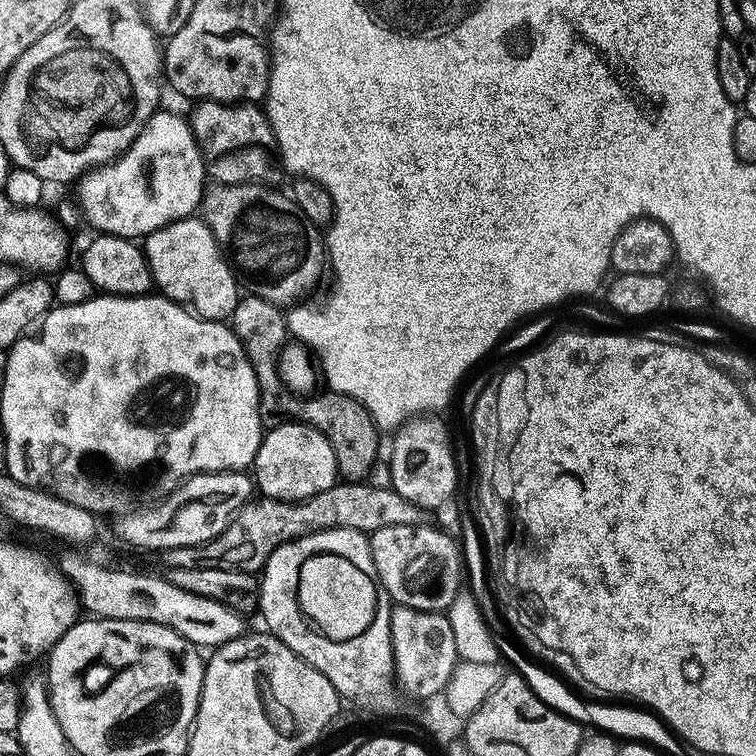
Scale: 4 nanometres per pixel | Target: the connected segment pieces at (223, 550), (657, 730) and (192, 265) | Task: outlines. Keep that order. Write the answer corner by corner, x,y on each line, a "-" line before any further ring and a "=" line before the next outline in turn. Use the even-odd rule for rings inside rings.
338,482
330,490
305,501
283,501
259,497
247,502
232,517
227,528
211,542
190,547
192,568
201,564
224,563
244,572
257,573
278,546
298,537
332,528
348,528
371,534
382,526
414,525
421,521
418,505
402,498
390,486
371,487
368,482
=
538,668
533,669
528,680
528,685
535,694
546,702
551,708
555,709
556,712
561,712
564,715
571,717
572,719
578,720
586,718
595,729
599,731
607,732
613,737
627,740
630,742
641,742
651,744
653,747
659,748
664,751
667,755
676,754
682,749
679,739
671,732
666,724
655,713
648,711
647,709
625,704
626,706
620,706
616,702
616,705
612,704
581,704
578,697
570,693
569,687
551,687
551,684
546,682
548,675
546,671
542,671
=
203,219
175,220
173,224
150,233
142,247
159,295
167,296
204,320
224,322
231,317
238,299
238,280

